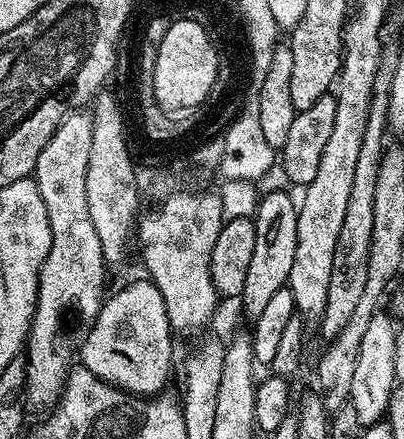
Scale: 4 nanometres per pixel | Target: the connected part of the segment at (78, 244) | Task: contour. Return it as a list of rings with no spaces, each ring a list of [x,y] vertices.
[[[72,111],[53,131],[49,143],[41,147],[33,179],[41,191],[51,228],[51,250],[39,272],[39,294],[35,300],[35,314],[25,342],[27,384],[25,401],[28,406],[42,411],[55,408],[63,385],[73,368],[71,356],[77,353],[77,337],[67,333],[63,316],[72,309],[84,323],[95,320],[103,306],[103,276],[109,273],[103,263],[101,239],[89,219],[89,199],[85,195],[85,175],[89,167],[89,146],[93,143],[91,113]]]

